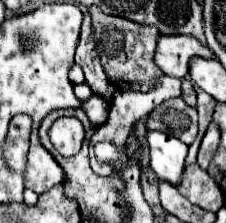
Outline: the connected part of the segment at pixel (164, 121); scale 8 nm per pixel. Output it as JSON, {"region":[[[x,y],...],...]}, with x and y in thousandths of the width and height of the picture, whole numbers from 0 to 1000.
{"region":[[[735,448],[681,484],[655,529],[655,583],[699,583],[796,619],[814,646],[850,646],[876,592],[867,484],[841,484],[814,448]]]}

